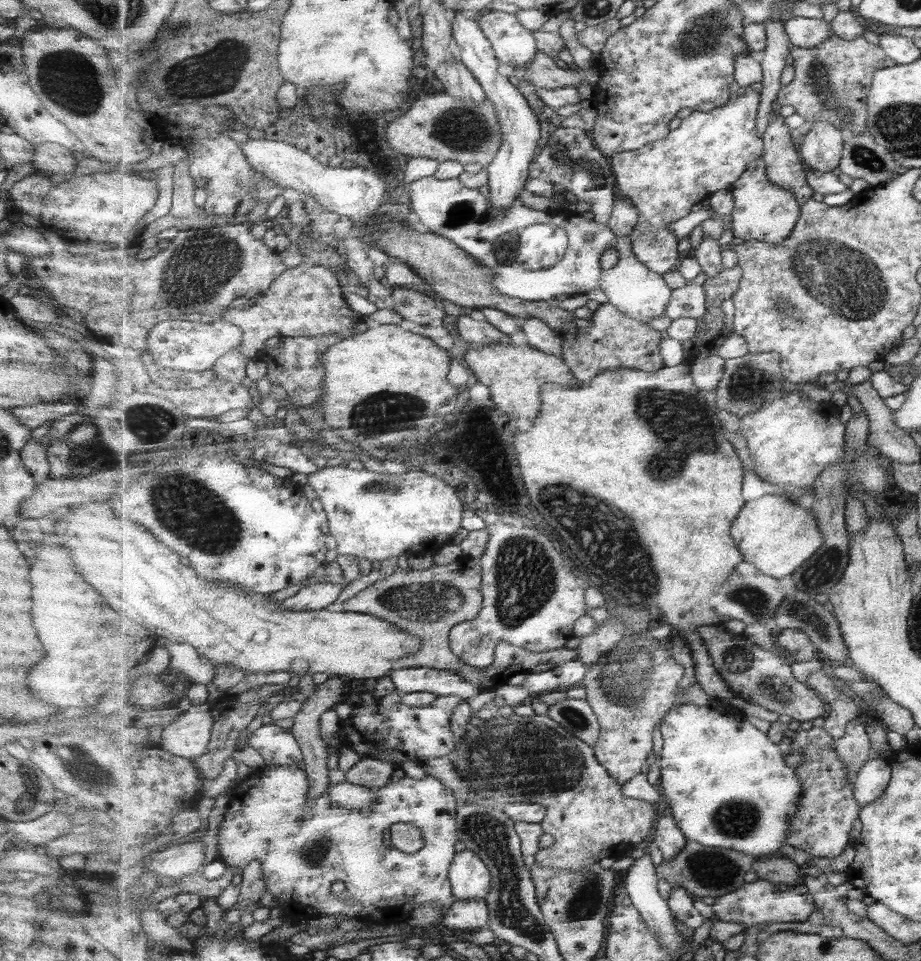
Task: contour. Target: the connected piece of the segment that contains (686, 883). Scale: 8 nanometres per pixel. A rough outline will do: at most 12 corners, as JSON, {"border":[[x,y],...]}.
{"border":[[689,840],[660,880],[717,900],[745,886],[754,856]]}

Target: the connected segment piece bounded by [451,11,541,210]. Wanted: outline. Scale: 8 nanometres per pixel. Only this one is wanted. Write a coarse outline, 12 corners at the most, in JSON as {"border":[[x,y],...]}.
{"border":[[452,13],[461,63],[495,104],[503,143],[489,197],[519,200],[541,122],[476,16]]}

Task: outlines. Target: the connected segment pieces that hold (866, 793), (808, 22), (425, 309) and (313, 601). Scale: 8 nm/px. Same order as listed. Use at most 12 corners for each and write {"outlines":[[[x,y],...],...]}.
{"outlines":[[[869,759],[855,778],[861,808],[885,793],[888,759]],[[785,17],[794,46],[815,48],[833,35],[823,18]],[[396,287],[394,309],[429,324],[447,312],[427,293]],[[313,583],[281,601],[289,611],[335,608],[343,589]]]}

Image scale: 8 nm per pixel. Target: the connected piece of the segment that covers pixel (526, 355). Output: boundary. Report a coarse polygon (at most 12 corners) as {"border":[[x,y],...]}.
{"border":[[529,344],[469,347],[464,364],[511,418],[539,416],[545,383],[582,384]]}

